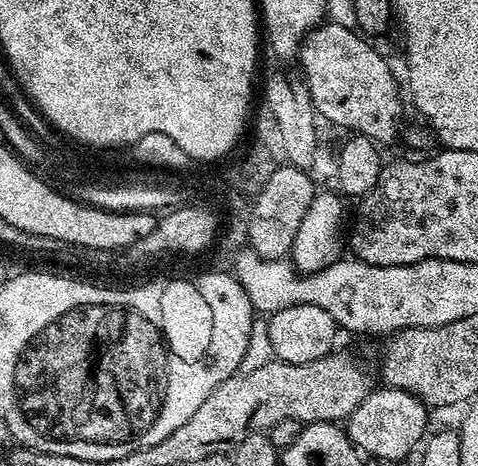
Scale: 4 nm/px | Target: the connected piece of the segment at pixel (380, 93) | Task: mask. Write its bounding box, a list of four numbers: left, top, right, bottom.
[300,21,402,144]

